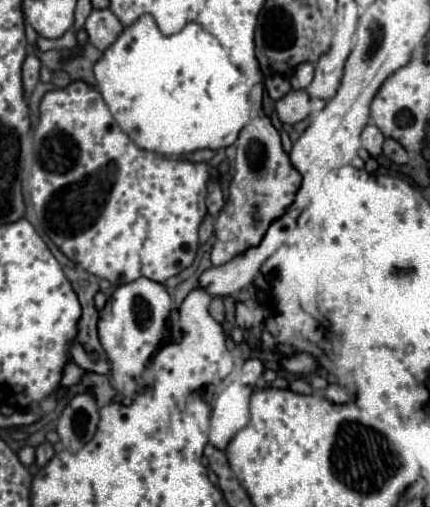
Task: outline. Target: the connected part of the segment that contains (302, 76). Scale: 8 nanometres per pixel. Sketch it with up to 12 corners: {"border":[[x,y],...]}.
{"border":[[301,63],[291,77],[293,89],[307,89],[315,67]]}

